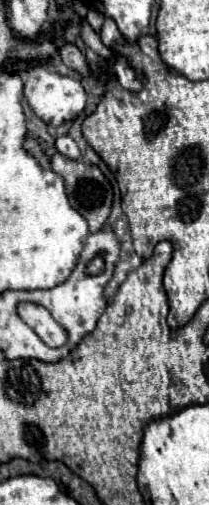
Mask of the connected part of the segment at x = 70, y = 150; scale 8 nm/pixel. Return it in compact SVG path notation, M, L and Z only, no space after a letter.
M63 135L63 137L57 137L55 141L55 149L67 157L67 159L73 159L73 161L79 161L81 159L81 151L77 147L77 143L69 137L69 135Z

